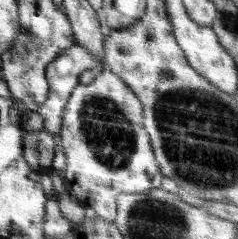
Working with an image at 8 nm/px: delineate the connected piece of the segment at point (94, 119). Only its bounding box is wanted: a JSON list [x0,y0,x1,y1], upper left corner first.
[60,66,164,221]

